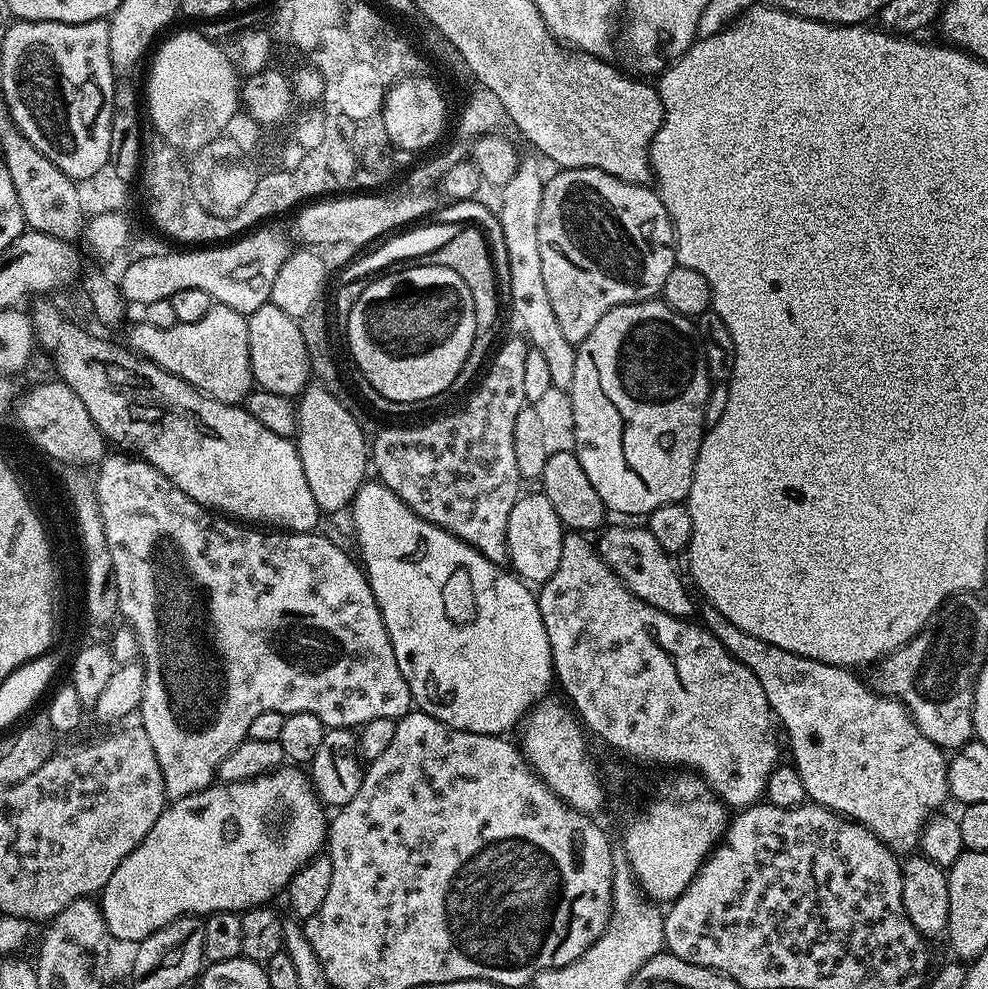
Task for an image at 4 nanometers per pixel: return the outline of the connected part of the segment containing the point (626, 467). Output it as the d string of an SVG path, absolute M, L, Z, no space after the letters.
M660 298L614 306L614 310L602 314L598 326L594 326L594 330L590 330L590 334L586 334L586 338L576 349L574 382L570 389L570 397L573 406L576 457L582 470L586 470L586 478L590 478L590 486L594 486L594 490L598 490L598 498L602 498L604 507L609 513L621 512L624 516L644 518L648 513L658 510L658 506L687 501L698 450L700 443L704 441L706 431L704 415L706 414L709 391L710 381L704 361L704 350L700 343L700 334L696 330L695 323L689 317L678 314L678 310L674 310Z

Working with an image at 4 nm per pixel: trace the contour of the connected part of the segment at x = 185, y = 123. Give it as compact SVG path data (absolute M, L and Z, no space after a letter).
M194 30L172 35L156 52L146 88L150 120L157 137L182 154L193 154L221 135L234 110L234 80L228 68L231 57L210 39Z

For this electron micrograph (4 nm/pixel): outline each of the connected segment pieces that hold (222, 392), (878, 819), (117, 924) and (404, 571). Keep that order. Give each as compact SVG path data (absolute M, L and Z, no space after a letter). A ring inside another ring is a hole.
M213 303L206 318L198 318L198 322L176 323L170 330L158 330L158 326L137 322L129 330L126 344L162 370L182 378L205 396L223 404L239 405L253 391L248 321L245 313L230 310L230 306Z
M705 601L699 607L699 615L701 624L713 636L718 638L718 642L722 642L722 646L726 646L726 650L730 655L742 661L748 669L754 674L754 678L758 678L758 682L762 686L762 690L768 699L768 706L772 709L773 717L777 721L784 723L784 728L788 731L788 744L792 747L792 757L790 763L795 768L798 778L802 780L804 787L804 795L811 803L821 804L824 808L829 808L831 812L839 812L841 816L856 821L857 824L865 824L884 844L888 845L893 852L897 854L908 854L913 851L920 843L920 834L924 830L924 825L928 823L930 817L944 803L949 803L948 794L948 760L945 753L934 742L930 742L930 738L926 738L926 734L922 734L922 730L918 730L918 726L912 720L908 708L895 700L892 696L882 696L879 692L873 690L867 683L864 684L855 675L855 671L839 668L833 664L823 664L817 660L810 658L802 658L798 654L790 654L790 650L782 650L782 646L774 646L770 642L762 642L762 638L754 638L754 634L746 634L746 630L738 630L738 626L734 626L734 622L730 622L726 618L726 614L722 614L712 603Z
M281 766L273 768L271 772L261 776L255 776L253 780L239 780L233 784L216 782L210 788L203 788L200 792L190 794L186 798L171 801L158 818L158 822L154 822L154 826L150 826L150 834L146 834L146 838L142 838L142 842L138 842L136 849L130 854L126 854L126 858L122 858L122 866L118 866L118 870L114 870L114 874L110 874L110 882L106 882L104 891L99 893L98 903L108 927L109 937L113 941L139 942L145 940L150 934L154 934L154 930L174 922L179 916L207 918L213 912L243 913L249 908L267 905L270 901L268 899L278 895L279 892L281 895L287 889L290 878L294 878L294 874L298 874L298 870L302 870L302 866L306 866L306 862L321 855L326 844L330 823L329 817L327 815L324 817L325 805L321 804L315 788L312 787L311 779L305 773L303 776L300 772L303 771L296 766Z
M365 482L350 505L352 512L352 528L356 531L356 544L360 547L359 559L368 577L368 585L372 587L374 598L380 607L382 622L390 634L390 642L394 646L394 658L398 662L398 670L402 670L402 678L406 678L406 686L412 691L413 705L419 711L438 718L451 728L466 730L474 734L487 736L504 736L512 727L519 725L524 717L532 711L534 704L540 703L549 695L548 687L553 687L554 673L552 670L552 655L550 642L546 638L546 626L542 626L542 614L537 593L519 576L513 574L507 567L490 562L474 546L462 542L454 534L426 522L418 514L414 514L386 485L379 482Z

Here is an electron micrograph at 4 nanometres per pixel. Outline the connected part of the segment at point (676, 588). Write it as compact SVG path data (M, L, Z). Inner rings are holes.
M626 526L607 527L597 539L597 551L604 561L611 566L612 572L640 601L646 602L663 613L680 619L691 619L696 612L682 579L683 575L676 569L675 561L669 553L662 550L657 539L647 527L628 528Z

